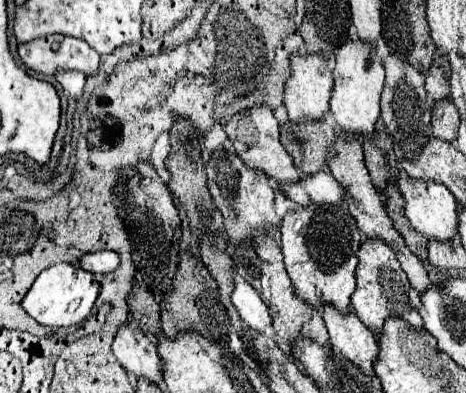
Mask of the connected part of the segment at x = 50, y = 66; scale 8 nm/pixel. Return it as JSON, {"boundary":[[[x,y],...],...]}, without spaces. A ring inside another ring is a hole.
{"boundary":[[[46,36],[46,38],[38,38],[34,42],[18,46],[18,54],[20,54],[20,60],[30,70],[46,74],[46,76],[54,76],[58,70],[78,70],[78,72],[84,72],[86,76],[96,76],[100,72],[100,54],[96,50],[92,50],[86,42],[70,38],[70,36]],[[54,42],[58,42],[58,50],[52,50]]]}

